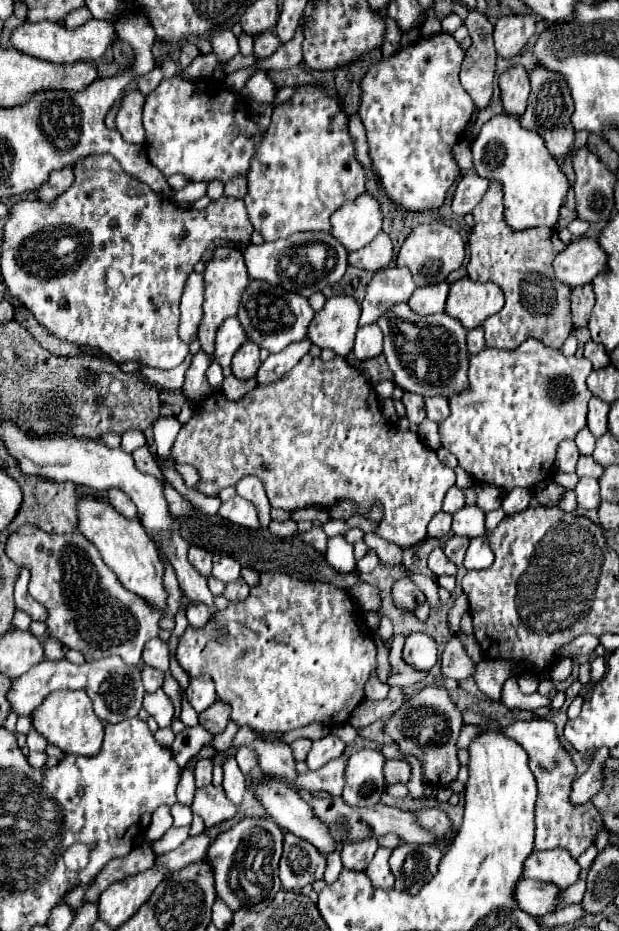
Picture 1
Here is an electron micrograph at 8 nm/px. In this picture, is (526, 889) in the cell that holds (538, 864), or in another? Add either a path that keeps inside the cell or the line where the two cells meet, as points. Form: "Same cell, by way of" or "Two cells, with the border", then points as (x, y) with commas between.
Two cells, with the border (523, 876), (524, 878), (529, 878), (532, 880), (552, 883), (553, 885), (558, 886), (558, 888), (560, 889)

